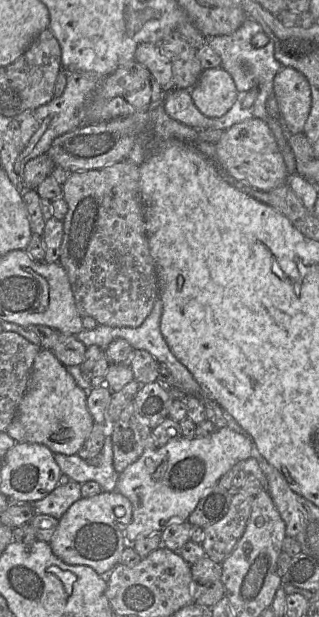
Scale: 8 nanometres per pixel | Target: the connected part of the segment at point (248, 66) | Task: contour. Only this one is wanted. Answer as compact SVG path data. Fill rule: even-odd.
M247 18L244 23L232 34L223 36L206 37L208 44L214 49L214 51L221 57L222 68L225 69L233 78L238 93L239 93L239 104L240 107L240 95L249 92L252 87L258 88L258 94L255 102L250 110L249 116L258 118L266 122L271 129L280 152L283 156L288 175L296 173L296 162L294 153L288 143L289 133L282 119L276 119L272 117L266 108L266 103L269 96L273 93L273 79L274 76L283 67L274 56L274 43L270 39L266 46L262 48L255 48L251 40L254 35L258 32L263 31L262 26L252 18Z

